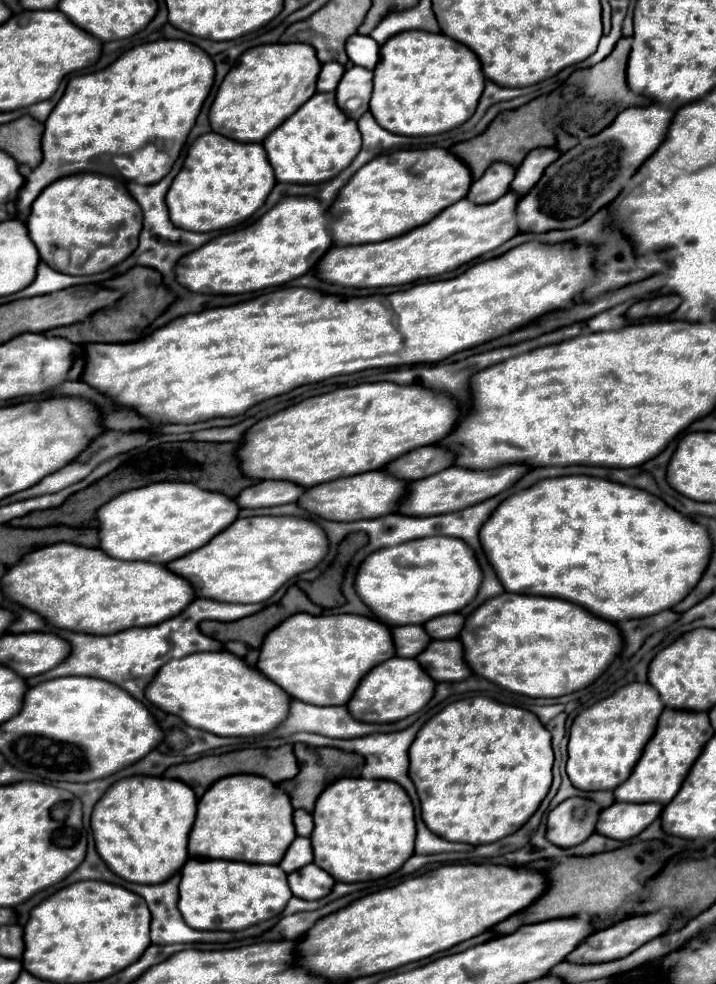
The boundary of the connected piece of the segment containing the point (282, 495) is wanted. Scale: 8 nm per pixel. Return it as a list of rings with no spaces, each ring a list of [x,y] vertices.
[[[260,481],[256,485],[246,487],[238,497],[238,507],[258,509],[258,507],[274,507],[284,503],[296,503],[304,493],[304,487],[298,487],[288,481]]]

